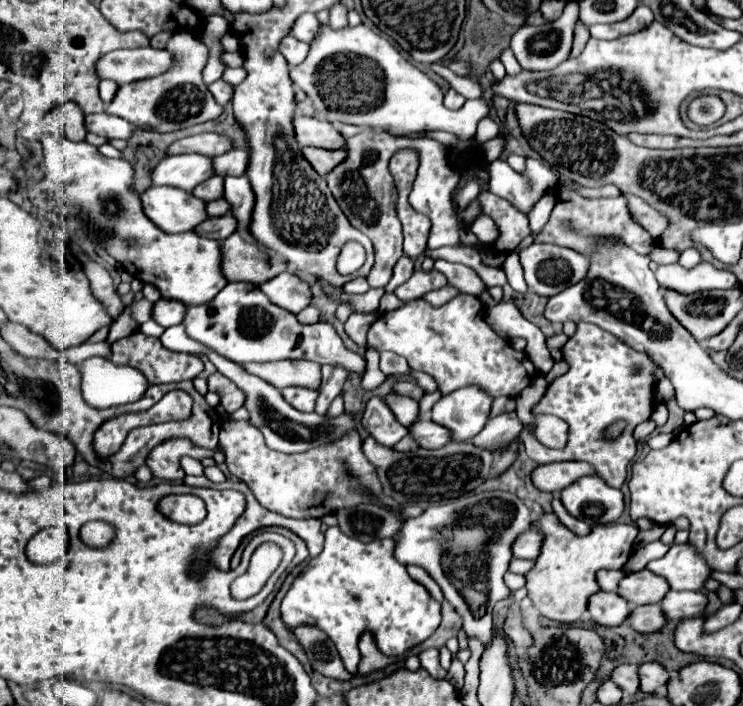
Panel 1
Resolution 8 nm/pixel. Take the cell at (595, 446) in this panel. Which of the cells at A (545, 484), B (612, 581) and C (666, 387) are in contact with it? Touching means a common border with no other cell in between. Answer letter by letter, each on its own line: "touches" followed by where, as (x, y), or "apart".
A: touches (571, 460)
B: apart
C: touches (655, 392)

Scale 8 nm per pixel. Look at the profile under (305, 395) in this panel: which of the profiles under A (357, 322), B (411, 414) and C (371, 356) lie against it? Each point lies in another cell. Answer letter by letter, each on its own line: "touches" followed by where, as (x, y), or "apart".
A: apart
B: apart
C: apart

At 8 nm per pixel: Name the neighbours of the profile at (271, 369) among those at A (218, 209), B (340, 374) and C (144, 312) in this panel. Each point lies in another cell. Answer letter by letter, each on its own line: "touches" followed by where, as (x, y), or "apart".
A: apart
B: touches (321, 377)
C: apart

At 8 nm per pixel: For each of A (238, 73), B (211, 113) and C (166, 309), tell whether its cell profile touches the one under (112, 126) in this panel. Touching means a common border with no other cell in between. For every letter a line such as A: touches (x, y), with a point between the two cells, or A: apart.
A: apart
B: touches (122, 118)
C: apart

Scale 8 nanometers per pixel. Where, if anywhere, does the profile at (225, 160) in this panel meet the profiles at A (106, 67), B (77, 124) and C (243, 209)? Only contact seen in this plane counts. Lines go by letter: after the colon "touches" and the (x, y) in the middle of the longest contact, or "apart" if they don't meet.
A: apart
B: apart
C: touches (235, 175)

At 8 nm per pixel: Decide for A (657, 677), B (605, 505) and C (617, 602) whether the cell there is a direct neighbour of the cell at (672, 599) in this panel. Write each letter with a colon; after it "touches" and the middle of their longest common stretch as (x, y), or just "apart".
A: apart
B: apart
C: apart

